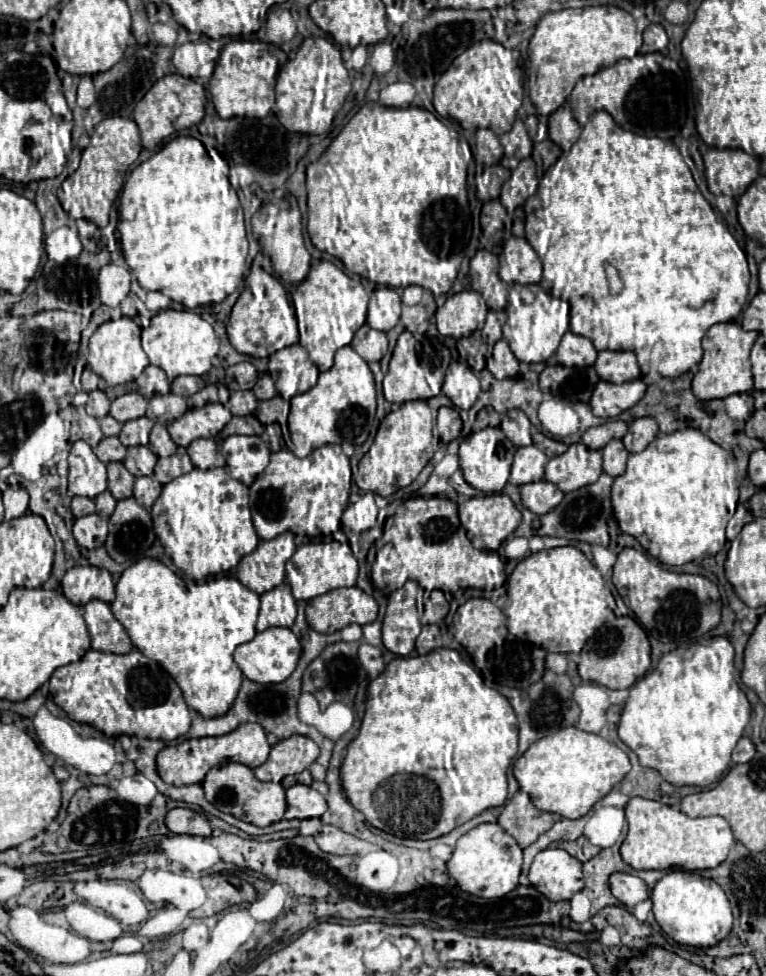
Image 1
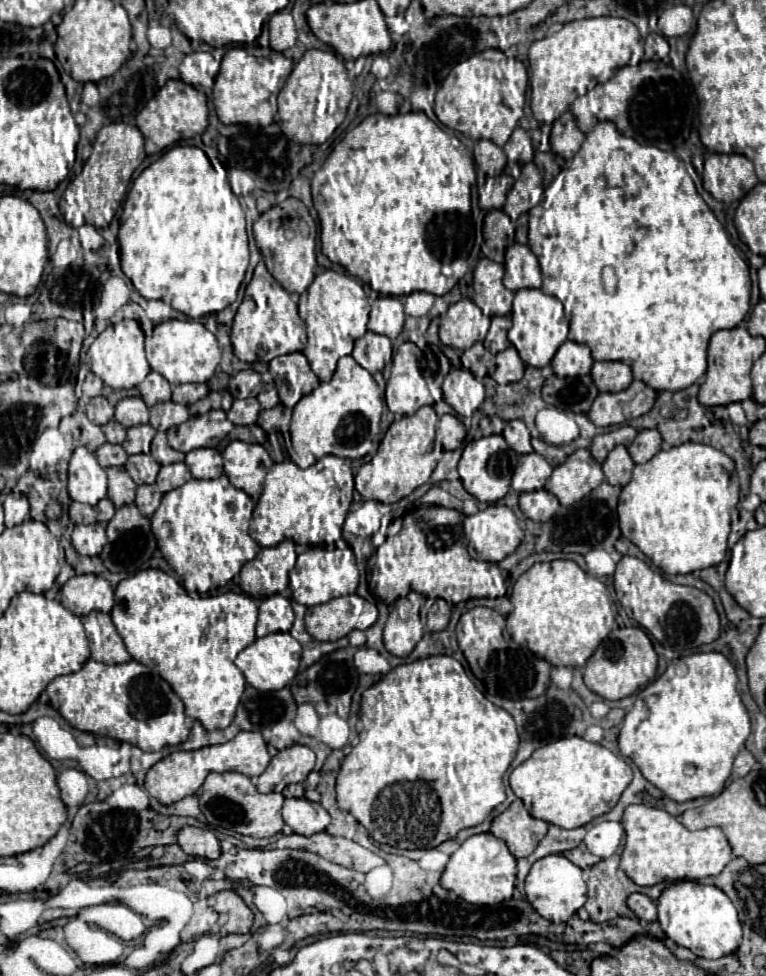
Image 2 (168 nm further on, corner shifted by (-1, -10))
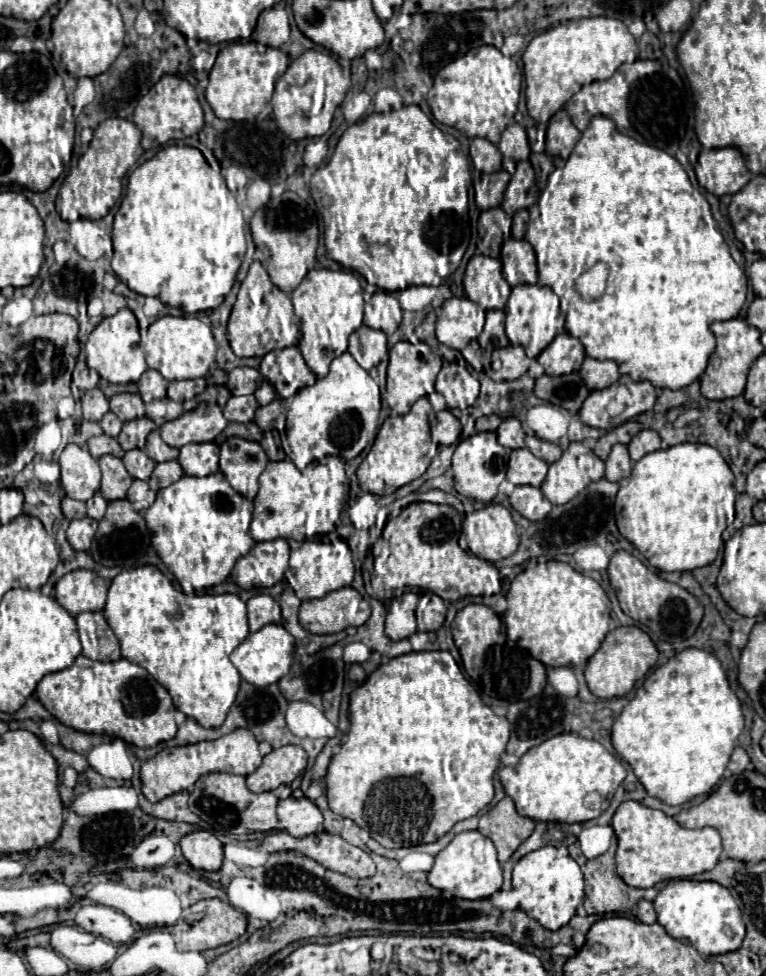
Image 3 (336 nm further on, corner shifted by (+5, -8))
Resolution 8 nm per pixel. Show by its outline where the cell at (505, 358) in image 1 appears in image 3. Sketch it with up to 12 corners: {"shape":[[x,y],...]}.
{"shape":[[524,347],[492,353],[494,381],[514,381],[528,371]]}

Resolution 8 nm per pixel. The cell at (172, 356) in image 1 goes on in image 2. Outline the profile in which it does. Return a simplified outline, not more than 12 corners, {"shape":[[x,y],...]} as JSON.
{"shape":[[168,319],[146,341],[172,385],[206,383],[220,363],[200,321]]}

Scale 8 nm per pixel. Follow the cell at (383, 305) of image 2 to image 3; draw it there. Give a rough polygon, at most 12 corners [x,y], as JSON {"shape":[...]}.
{"shape":[[376,291],[364,325],[392,335],[402,321],[396,297]]}

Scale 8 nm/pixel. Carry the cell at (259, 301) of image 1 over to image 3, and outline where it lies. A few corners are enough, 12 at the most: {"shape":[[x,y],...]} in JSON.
{"shape":[[250,265],[227,323],[238,357],[298,345],[290,295]]}

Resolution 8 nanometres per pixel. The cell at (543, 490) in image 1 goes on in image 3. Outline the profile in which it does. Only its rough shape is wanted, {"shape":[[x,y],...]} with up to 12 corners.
{"shape":[[518,485],[510,505],[528,521],[542,521],[552,503],[532,485]]}

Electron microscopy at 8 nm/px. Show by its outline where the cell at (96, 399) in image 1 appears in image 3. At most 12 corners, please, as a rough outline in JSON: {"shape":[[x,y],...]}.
{"shape":[[98,389],[82,395],[84,419],[100,421],[108,413],[108,397]]}

